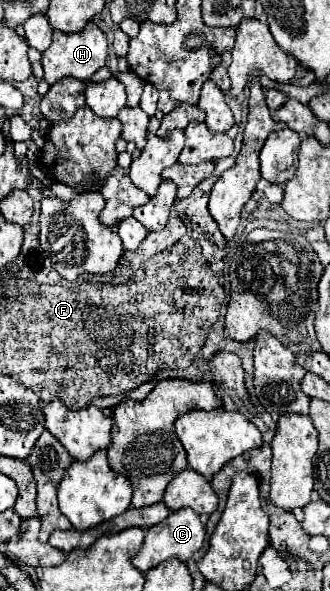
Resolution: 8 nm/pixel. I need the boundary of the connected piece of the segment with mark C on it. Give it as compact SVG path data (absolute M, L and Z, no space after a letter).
M183 508L183 512L171 512L167 516L167 520L163 520L163 524L157 524L155 528L147 530L143 548L133 558L133 566L139 572L147 572L147 570L155 568L157 564L161 564L161 562L165 562L167 558L173 558L173 556L185 562L203 546L203 540L205 540L205 526L199 520L199 516L195 512L191 512L191 508Z

